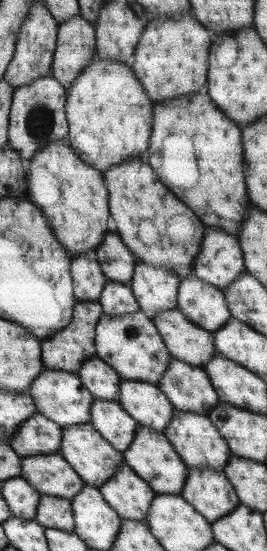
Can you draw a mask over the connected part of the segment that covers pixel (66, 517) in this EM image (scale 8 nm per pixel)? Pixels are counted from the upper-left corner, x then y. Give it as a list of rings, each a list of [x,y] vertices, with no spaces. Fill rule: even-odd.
[[[40,495],[35,521],[44,528],[73,531],[74,518],[70,500],[57,498],[56,496]]]

